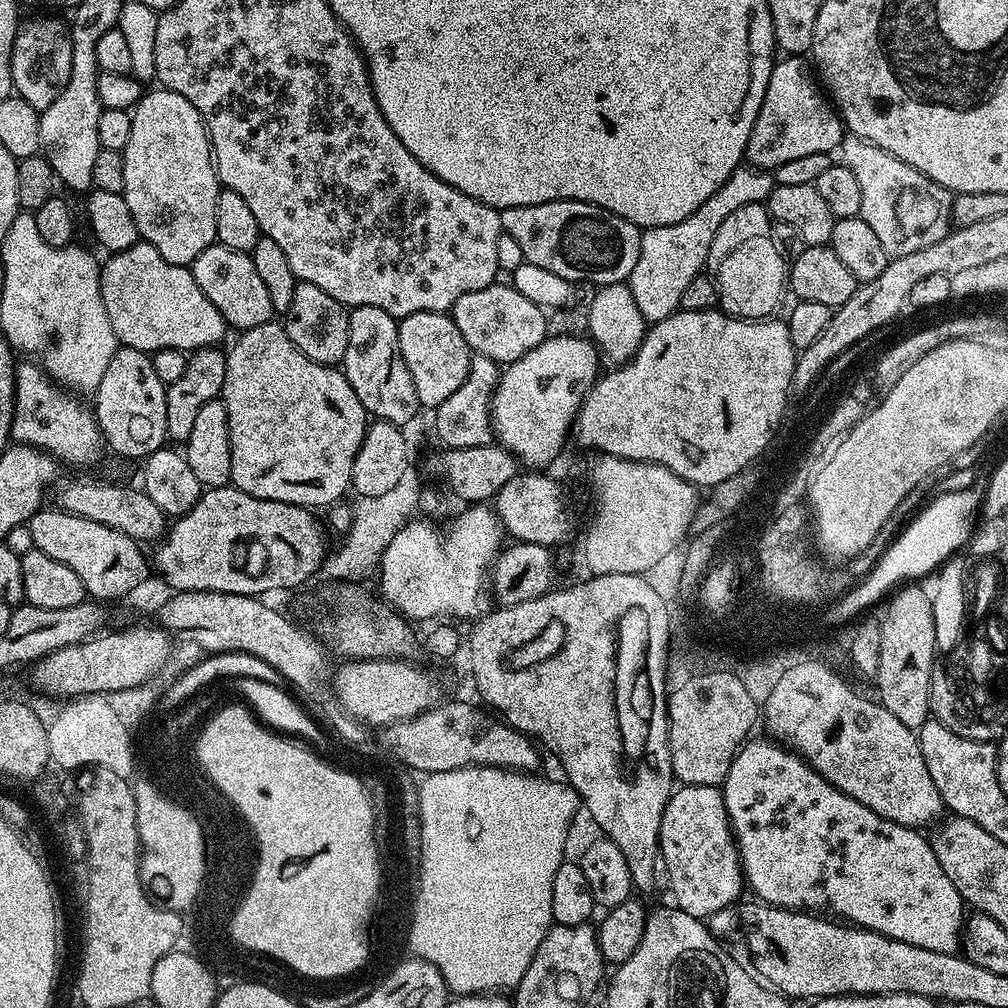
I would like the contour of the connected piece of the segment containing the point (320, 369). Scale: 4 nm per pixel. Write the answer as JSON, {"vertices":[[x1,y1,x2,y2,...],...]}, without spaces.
{"vertices":[[269,322,262,326,246,328,237,336,240,337,237,338,236,345,230,350,227,349,226,352,228,361,226,362,226,378,224,379,224,391,222,393,222,399,226,406,228,429,230,430,231,483,254,498,266,498,287,504,297,504,303,508,321,510,320,508,326,507,327,504,334,503,344,491,346,493,349,491,352,483,352,471,354,470,354,458,362,446,364,435,368,433,369,414,362,406,362,402,358,402,358,394,354,394,354,386,350,386,350,382,345,378,343,371,331,364,319,364,310,358,306,358,306,354,302,354,302,350,298,350,298,346,294,346,294,342,290,342,283,323]]}

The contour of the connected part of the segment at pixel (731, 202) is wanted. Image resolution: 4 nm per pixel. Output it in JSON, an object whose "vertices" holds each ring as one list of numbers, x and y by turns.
{"vertices":[[741,166,689,218,674,226,647,228,641,233,638,262,628,283,646,321,665,320,680,308,686,287,707,265,710,246,722,222,744,205,765,203,775,185,775,177,769,171]]}

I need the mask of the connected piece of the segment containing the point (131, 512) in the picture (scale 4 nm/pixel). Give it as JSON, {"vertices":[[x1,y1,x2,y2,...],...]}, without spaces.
{"vertices":[[68,480,62,484,55,489,59,511,90,518,90,522,102,522,102,526,110,526,110,530,118,530,137,542,159,542,170,527,168,515,158,510,139,487,127,488,124,484,106,484,98,480]]}

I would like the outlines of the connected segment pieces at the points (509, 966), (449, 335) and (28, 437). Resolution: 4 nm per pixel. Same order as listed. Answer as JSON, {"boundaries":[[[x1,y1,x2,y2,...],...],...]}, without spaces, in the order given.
{"boundaries":[[[473,766,445,772,429,772,421,780,418,784,420,867,418,887,414,892,416,909,413,910,412,920,410,919,408,924,406,944,412,947,413,957,438,966,442,978,448,983,449,993,470,996,473,992,515,990,522,974,526,974,526,966,530,966,530,958,534,958,538,946,542,946,542,938,546,938,548,929,554,923,550,910,550,890,554,890,554,874,558,874,558,866,566,860,564,847,568,844,568,831,572,828,572,819,575,818,576,811,579,813,582,808,580,795,567,782,559,784,556,780,543,780,540,774,513,772,510,768]],[[419,312,403,317,399,321,400,333,398,342,402,350,402,358,410,370,410,378,414,382,414,390,418,394,421,405,428,410,434,410,462,382,468,373,468,367,474,355,472,349,466,346,466,338,454,326,451,315,442,312]],[[22,362,16,364,16,393,12,403,12,434,11,439,18,444,29,444,41,452,48,453,53,460,68,464,96,464,106,453,104,436,96,421,95,411,83,404,79,395,73,394,67,388,61,388,39,363]]]}

